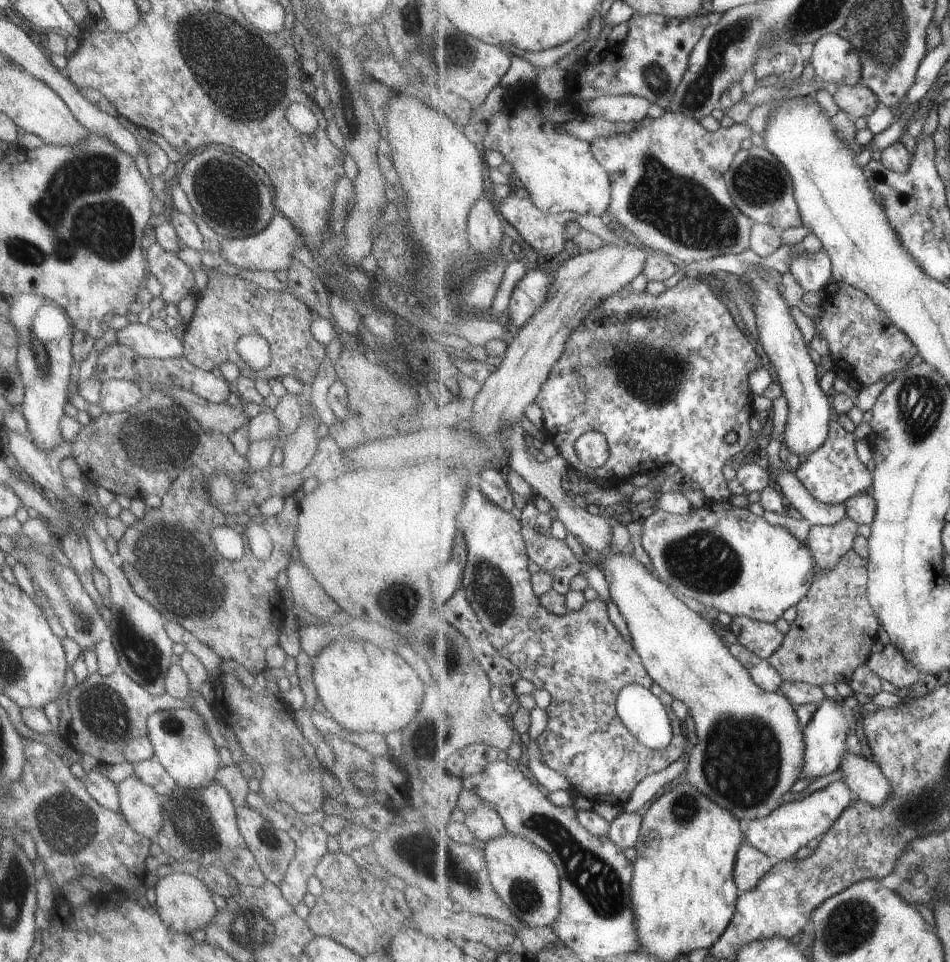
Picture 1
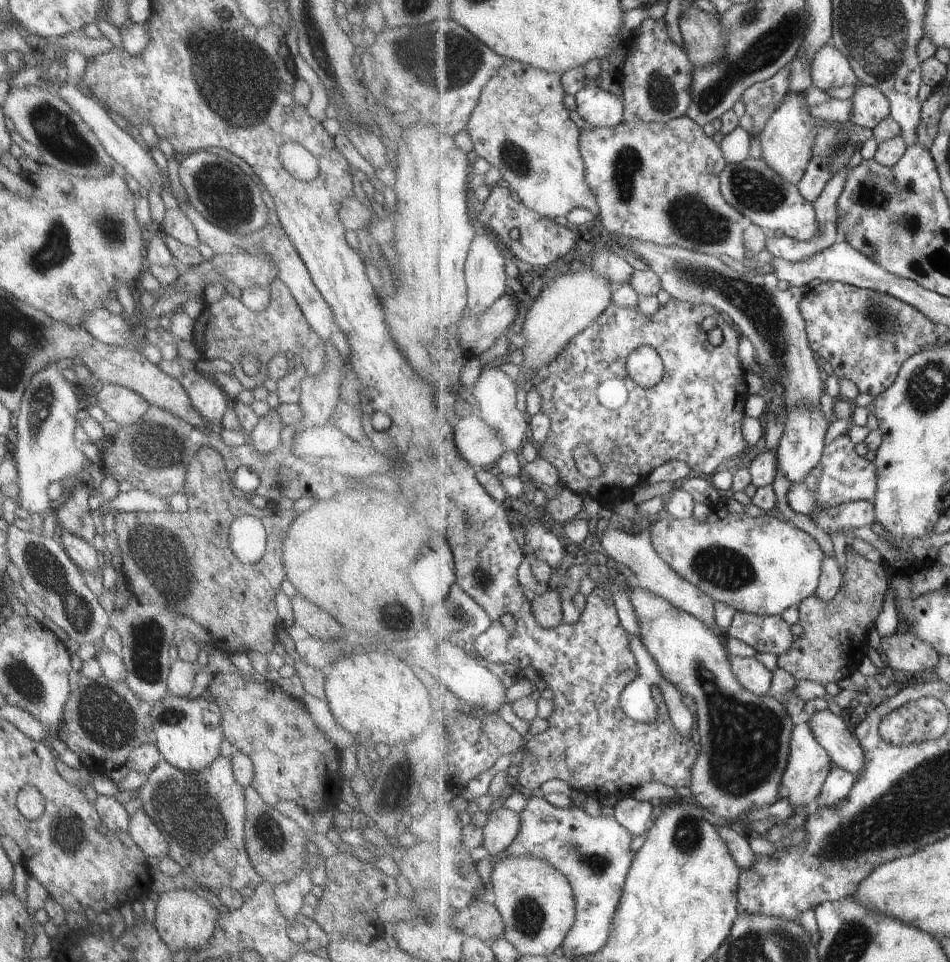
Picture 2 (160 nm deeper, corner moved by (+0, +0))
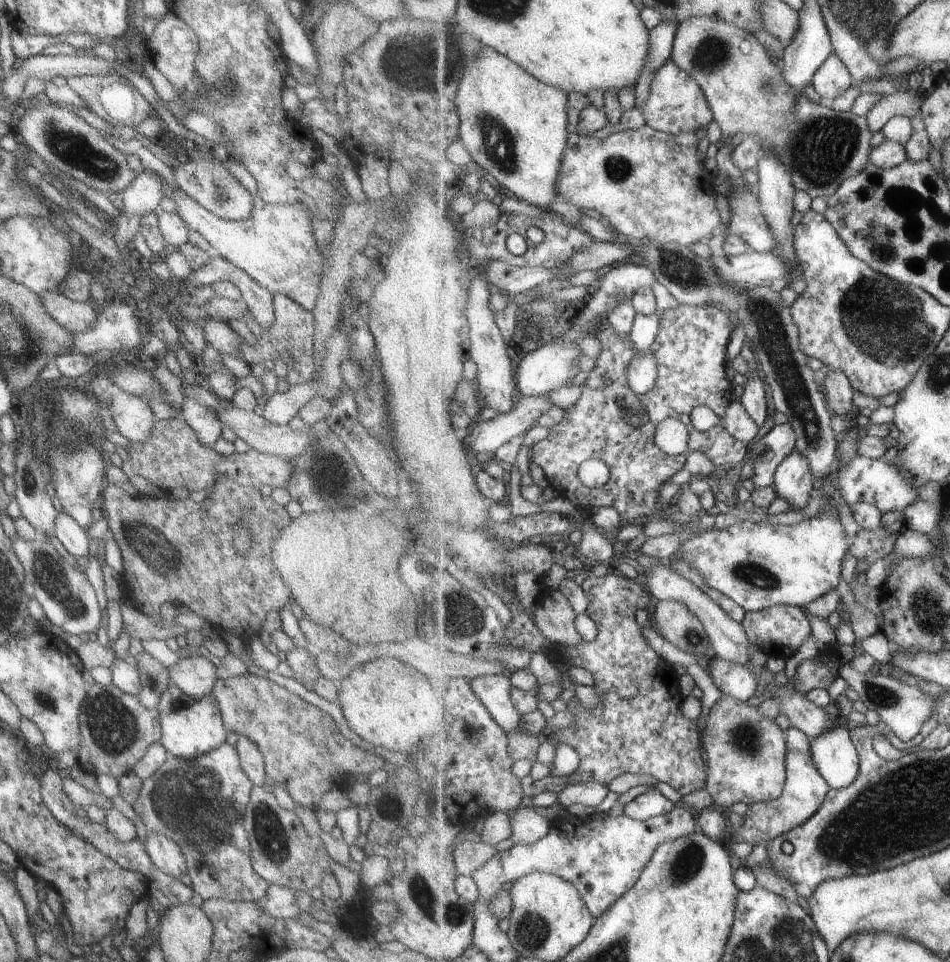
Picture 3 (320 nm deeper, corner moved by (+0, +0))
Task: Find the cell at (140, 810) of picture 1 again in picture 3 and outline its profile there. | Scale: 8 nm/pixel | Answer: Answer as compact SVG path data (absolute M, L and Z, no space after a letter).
M147 831L144 851L151 864L163 874L178 878L186 872L186 860L181 849L166 836Z

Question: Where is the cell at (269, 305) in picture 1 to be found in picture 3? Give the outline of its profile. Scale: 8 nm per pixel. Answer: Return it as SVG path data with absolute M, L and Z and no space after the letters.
M279 293L272 295L272 311L274 314L273 322L262 328L261 336L255 340L255 344L247 344L243 342L239 345L235 357L248 366L263 362L275 356L273 352L281 352L281 350L309 350L311 352L311 334L314 333L314 318L311 311L301 308L294 300L289 297L280 295Z

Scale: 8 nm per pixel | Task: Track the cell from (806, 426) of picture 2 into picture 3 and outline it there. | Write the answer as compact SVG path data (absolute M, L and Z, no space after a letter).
M795 450L777 468L774 487L778 496L792 506L791 511L802 511L810 505L818 485L807 459Z

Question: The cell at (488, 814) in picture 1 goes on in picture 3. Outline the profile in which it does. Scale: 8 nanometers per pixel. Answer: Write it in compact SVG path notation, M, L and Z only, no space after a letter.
M525 804L511 813L513 832L510 836L515 845L528 845L545 838L552 829L552 821L541 816L535 807Z

